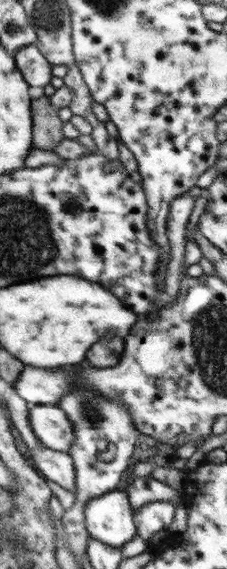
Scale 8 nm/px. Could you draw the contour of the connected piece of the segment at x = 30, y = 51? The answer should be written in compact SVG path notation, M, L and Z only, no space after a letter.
M37 44L28 45L16 52L16 59L25 78L33 87L48 87L54 79L53 63Z

